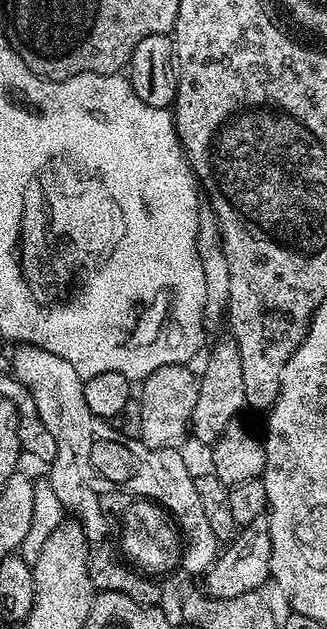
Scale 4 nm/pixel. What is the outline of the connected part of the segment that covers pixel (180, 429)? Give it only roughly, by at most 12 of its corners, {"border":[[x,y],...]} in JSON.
{"border":[[190,365],[157,368],[138,391],[138,437],[179,450],[199,379]]}

